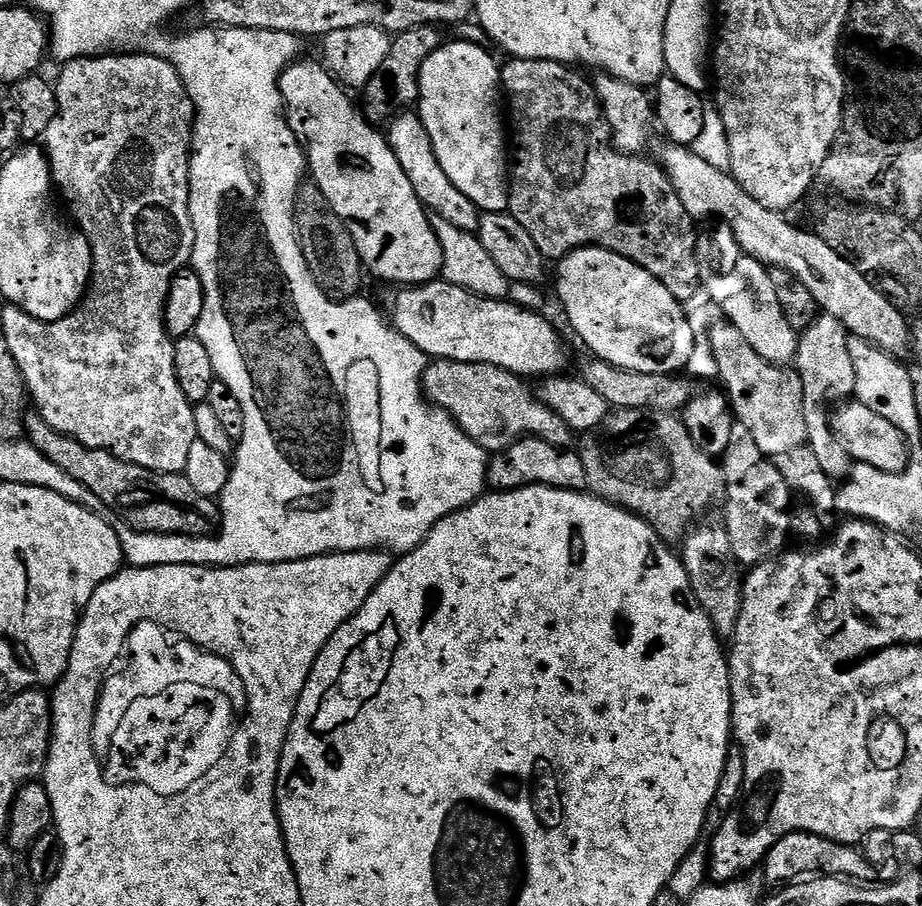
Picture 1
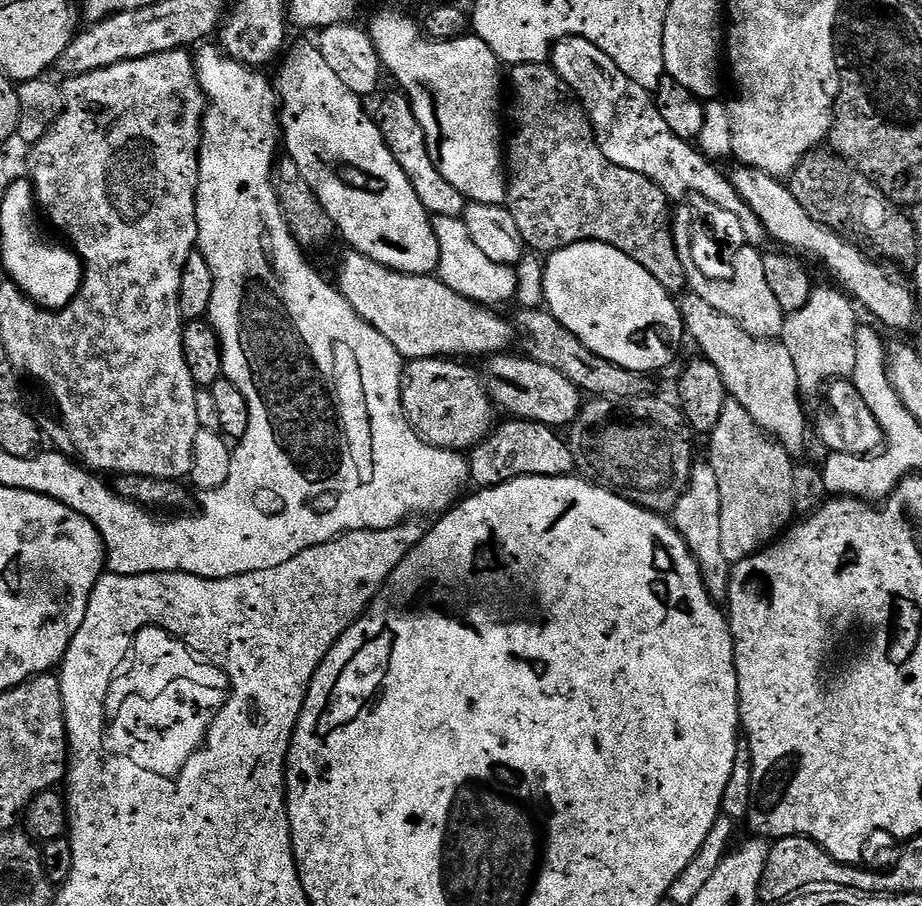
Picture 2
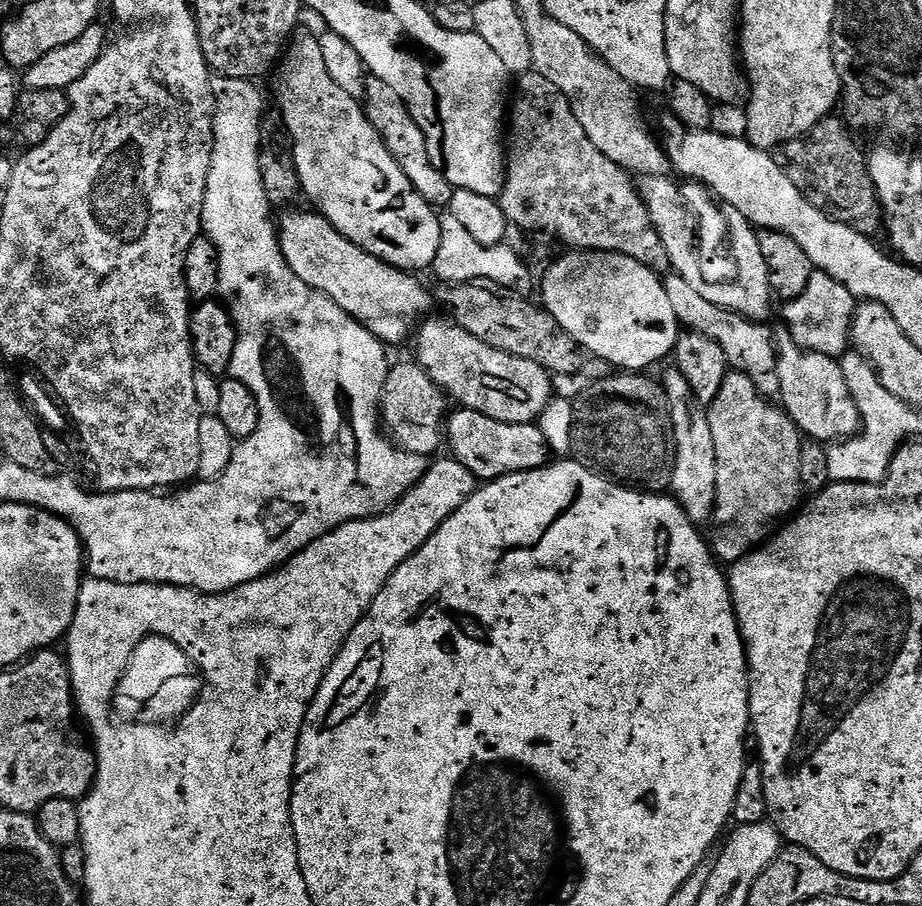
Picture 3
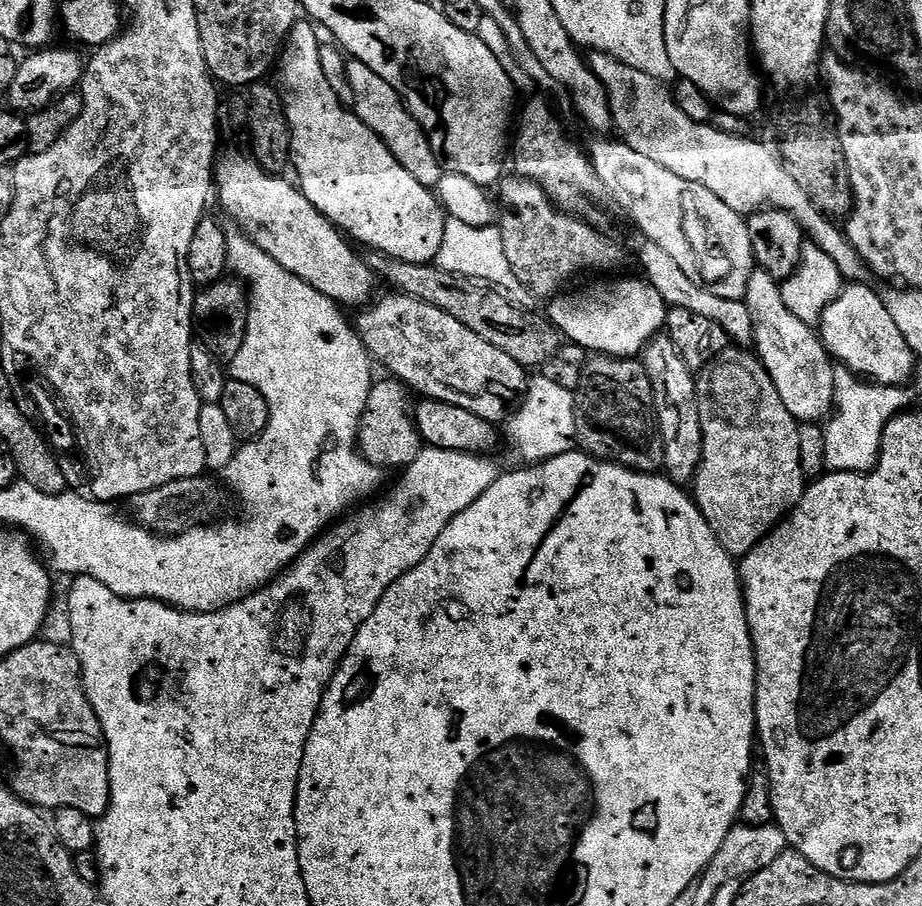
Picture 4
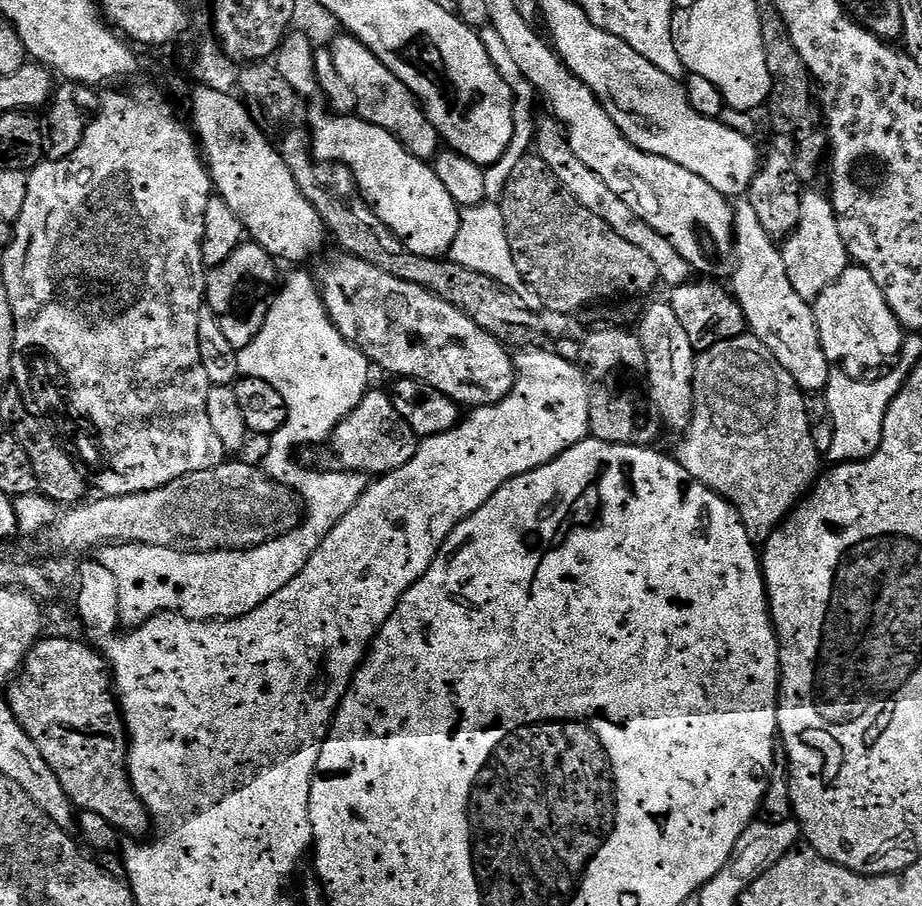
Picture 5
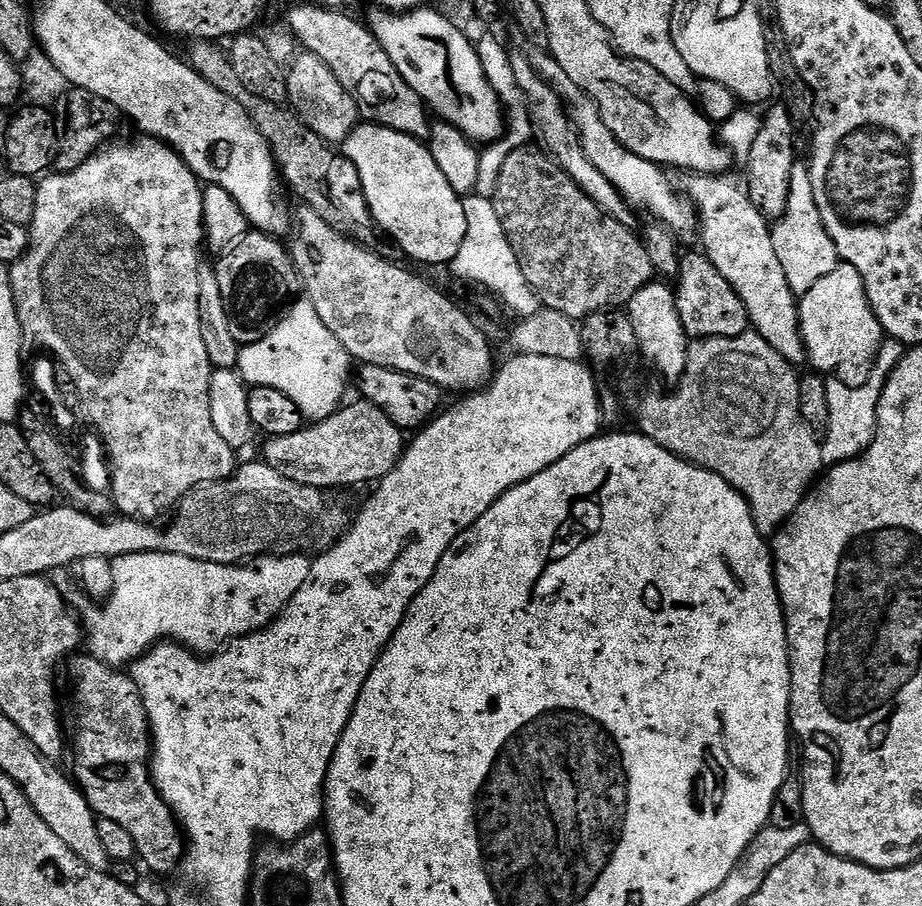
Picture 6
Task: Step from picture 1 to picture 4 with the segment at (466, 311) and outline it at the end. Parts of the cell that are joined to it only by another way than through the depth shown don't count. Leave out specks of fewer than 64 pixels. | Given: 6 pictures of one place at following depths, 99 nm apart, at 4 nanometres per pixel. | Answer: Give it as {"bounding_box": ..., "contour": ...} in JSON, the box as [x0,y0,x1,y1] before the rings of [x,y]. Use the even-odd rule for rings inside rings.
{"bounding_box":[214,153,378,305],"contour":[[[223,153],[214,168],[214,188],[218,196],[220,192],[220,204],[240,223],[239,231],[270,254],[278,266],[290,270],[290,274],[302,278],[337,305],[371,301],[378,277],[367,259],[351,248],[345,233],[329,222],[291,179],[283,180],[283,175],[264,171],[259,160],[248,156]]]}

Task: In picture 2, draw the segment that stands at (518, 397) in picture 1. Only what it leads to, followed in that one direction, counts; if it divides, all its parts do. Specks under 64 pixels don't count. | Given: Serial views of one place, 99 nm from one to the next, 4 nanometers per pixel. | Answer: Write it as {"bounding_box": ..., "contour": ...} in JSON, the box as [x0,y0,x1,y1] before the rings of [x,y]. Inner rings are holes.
{"bounding_box":[400,358,498,454],"contour":[[[456,358],[407,361],[400,387],[404,413],[413,430],[427,444],[461,454],[481,444],[492,433],[498,420],[481,373],[479,376],[464,364],[467,363]]]}

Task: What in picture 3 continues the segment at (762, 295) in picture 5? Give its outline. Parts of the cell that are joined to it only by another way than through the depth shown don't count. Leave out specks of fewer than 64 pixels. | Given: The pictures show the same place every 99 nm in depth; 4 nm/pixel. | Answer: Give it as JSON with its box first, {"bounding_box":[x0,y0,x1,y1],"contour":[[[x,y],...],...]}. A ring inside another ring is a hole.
{"bounding_box":[774,330,860,442],"contour":[[[787,330],[777,331],[774,339],[780,378],[779,397],[784,411],[801,433],[805,437],[813,436],[816,440],[828,440],[827,442],[839,442],[856,435],[860,430],[860,415],[850,394],[850,386],[846,386],[840,360],[804,351],[796,345]]]}

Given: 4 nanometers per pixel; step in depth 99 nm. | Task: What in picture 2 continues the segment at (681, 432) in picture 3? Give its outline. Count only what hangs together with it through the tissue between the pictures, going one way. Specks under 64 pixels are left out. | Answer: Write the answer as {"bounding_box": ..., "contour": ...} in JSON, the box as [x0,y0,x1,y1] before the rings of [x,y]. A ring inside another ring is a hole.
{"bounding_box":[670,461,732,602],"contour":[[[697,461],[693,465],[691,478],[673,508],[670,519],[680,536],[686,541],[691,553],[694,554],[710,598],[717,602],[727,601],[732,569],[722,549],[722,500],[718,478],[714,468],[707,461]]]}

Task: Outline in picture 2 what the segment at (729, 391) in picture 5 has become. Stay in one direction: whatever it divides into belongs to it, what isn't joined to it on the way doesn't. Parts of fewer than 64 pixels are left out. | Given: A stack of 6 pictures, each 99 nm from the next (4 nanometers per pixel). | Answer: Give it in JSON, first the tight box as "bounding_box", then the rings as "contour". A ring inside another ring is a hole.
{"bounding_box":[706,398,796,565],"contour":[[[731,398],[726,402],[726,406],[722,406],[722,418],[718,418],[718,426],[714,426],[709,440],[712,441],[708,444],[706,460],[714,468],[714,473],[717,474],[719,493],[722,500],[722,549],[730,564],[733,565],[739,562],[739,560],[745,560],[756,555],[760,549],[767,548],[769,544],[773,543],[793,523],[792,511],[796,508],[796,472],[792,469],[794,457],[774,437],[765,434],[758,426],[758,422],[754,422],[754,418],[750,418],[750,414],[746,412],[746,406],[742,406],[737,400]]]}

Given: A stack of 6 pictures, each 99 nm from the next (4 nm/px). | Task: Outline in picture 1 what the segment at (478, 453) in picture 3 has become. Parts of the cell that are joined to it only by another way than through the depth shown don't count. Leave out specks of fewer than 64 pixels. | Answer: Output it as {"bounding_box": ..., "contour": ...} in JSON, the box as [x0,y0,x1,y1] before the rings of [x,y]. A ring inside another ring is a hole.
{"bounding_box":[488,436,587,492],"contour":[[[533,436],[514,441],[510,447],[495,453],[488,461],[489,489],[497,492],[513,492],[515,488],[527,488],[529,484],[544,484],[548,488],[565,488],[571,492],[587,489],[586,469],[582,467],[579,451],[559,448],[550,442],[542,442]]]}

